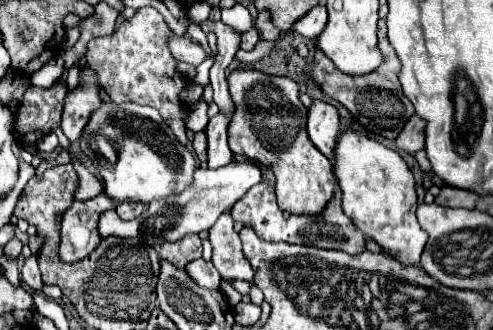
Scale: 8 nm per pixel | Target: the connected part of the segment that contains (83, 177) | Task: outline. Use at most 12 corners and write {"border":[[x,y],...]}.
{"border":[[73,157],[79,175],[77,201],[95,197],[103,183]]}

